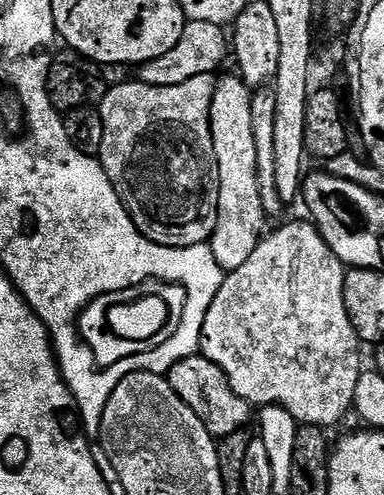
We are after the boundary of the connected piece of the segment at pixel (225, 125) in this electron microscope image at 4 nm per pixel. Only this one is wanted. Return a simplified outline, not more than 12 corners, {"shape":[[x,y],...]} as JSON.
{"shape":[[217,79],[211,137],[219,221],[208,245],[239,269],[266,234],[254,92]]}

